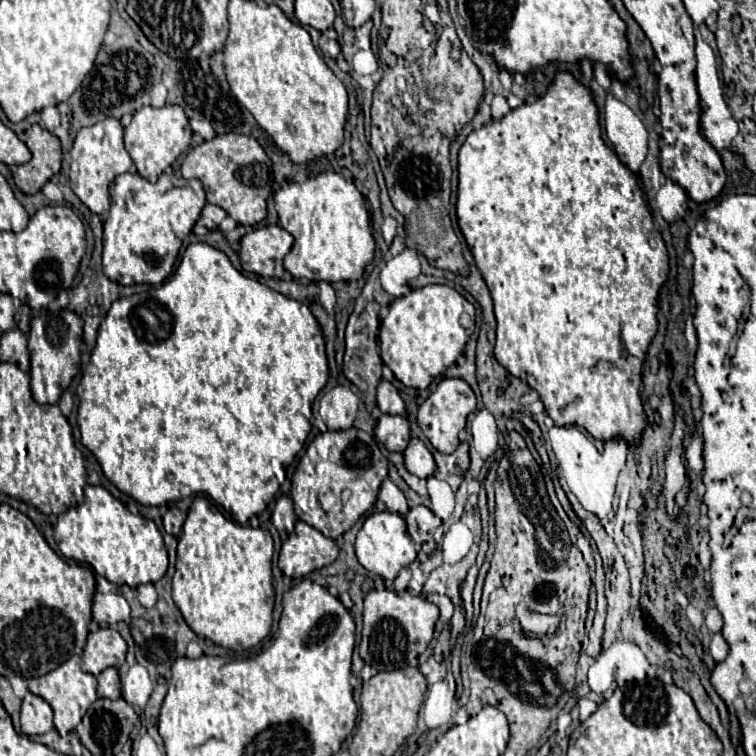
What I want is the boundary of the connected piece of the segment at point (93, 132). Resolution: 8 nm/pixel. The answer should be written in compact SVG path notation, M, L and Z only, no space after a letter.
M107 117L97 121L95 125L83 127L71 147L71 189L73 193L97 215L105 215L109 211L109 183L115 175L127 173L133 169L133 161L123 145L123 127L117 119Z

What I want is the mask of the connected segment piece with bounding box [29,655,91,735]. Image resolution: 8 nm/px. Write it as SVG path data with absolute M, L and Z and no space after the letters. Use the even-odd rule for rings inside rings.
M73 655L71 659L61 663L57 669L53 669L41 677L29 679L29 691L43 697L51 705L51 709L55 713L55 729L59 731L59 735L67 735L69 731L73 731L81 723L87 707L91 705L91 697L87 695L87 685L83 681L85 679L83 675L85 673L81 671L81 657Z

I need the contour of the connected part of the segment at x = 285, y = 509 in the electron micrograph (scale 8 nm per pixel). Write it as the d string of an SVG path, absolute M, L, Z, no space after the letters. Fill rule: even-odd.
M281 495L277 501L275 501L275 509L273 509L273 517L271 517L275 529L279 531L281 539L285 541L287 535L293 531L295 527L295 521L297 521L297 515L293 511L293 501L287 497L287 495Z

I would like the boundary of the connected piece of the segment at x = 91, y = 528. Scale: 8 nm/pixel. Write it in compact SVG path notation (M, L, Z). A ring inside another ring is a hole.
M87 485L85 501L57 517L55 541L65 557L91 565L97 575L117 585L155 583L167 571L167 549L157 525L147 517L133 515L99 485Z

